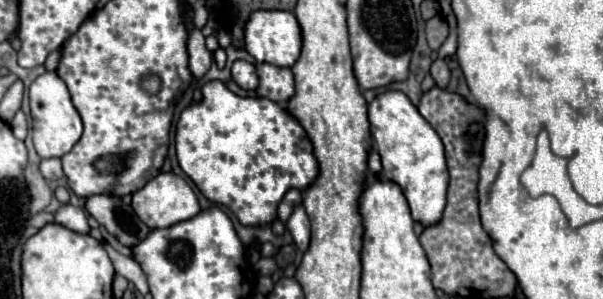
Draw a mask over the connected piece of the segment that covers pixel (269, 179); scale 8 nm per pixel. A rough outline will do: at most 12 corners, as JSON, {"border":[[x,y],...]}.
{"border":[[222,81],[182,111],[204,197],[266,225],[318,163],[278,103]]}

